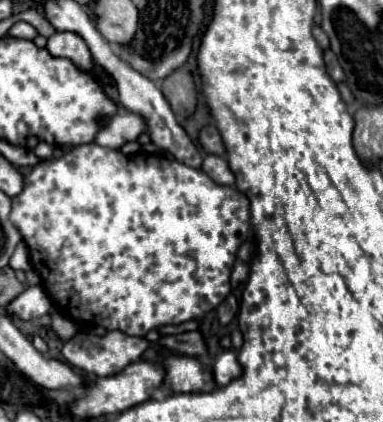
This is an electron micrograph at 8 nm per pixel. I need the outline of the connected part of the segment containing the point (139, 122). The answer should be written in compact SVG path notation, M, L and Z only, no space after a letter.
M132 111L116 113L110 123L96 133L96 143L110 149L120 149L128 141L136 141L144 131L148 131L144 117Z

